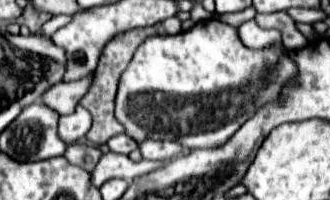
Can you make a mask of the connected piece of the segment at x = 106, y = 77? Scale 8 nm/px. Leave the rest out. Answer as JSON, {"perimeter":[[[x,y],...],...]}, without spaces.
{"perimeter":[[[172,17],[172,19],[166,19],[166,21],[160,21],[152,27],[142,27],[142,29],[130,29],[128,33],[120,33],[116,35],[102,51],[100,55],[100,61],[98,61],[98,67],[94,71],[94,79],[92,79],[92,85],[88,89],[88,93],[80,99],[80,105],[84,109],[90,111],[92,115],[92,129],[86,133],[86,139],[92,141],[94,145],[104,145],[110,137],[118,135],[124,131],[124,125],[120,125],[114,117],[114,97],[116,97],[116,87],[118,87],[118,79],[120,75],[124,73],[124,69],[128,67],[134,51],[140,47],[140,43],[150,37],[150,35],[178,35],[182,31],[182,21],[178,17]]]}

